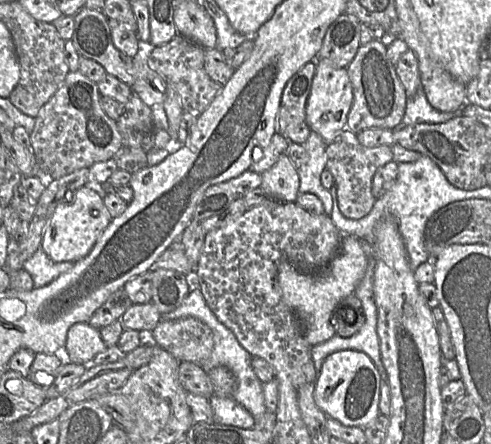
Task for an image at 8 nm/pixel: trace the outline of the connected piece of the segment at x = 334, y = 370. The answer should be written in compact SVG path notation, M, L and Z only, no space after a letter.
M346 349L331 353L323 361L315 382L314 400L331 418L345 426L365 428L379 415L381 377L371 358Z

